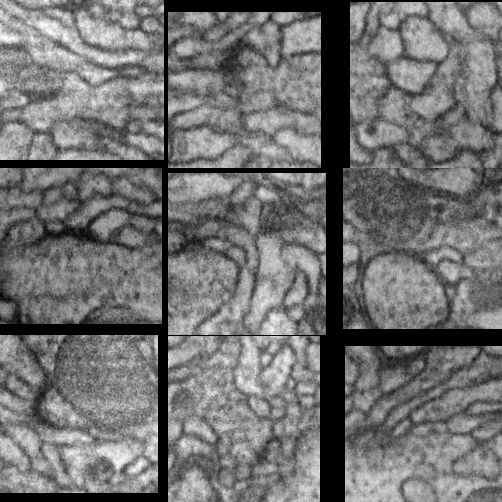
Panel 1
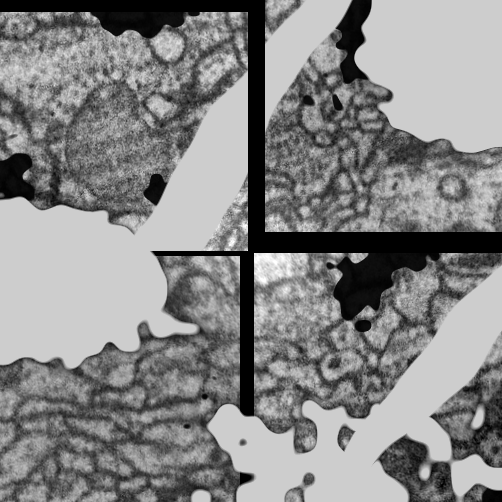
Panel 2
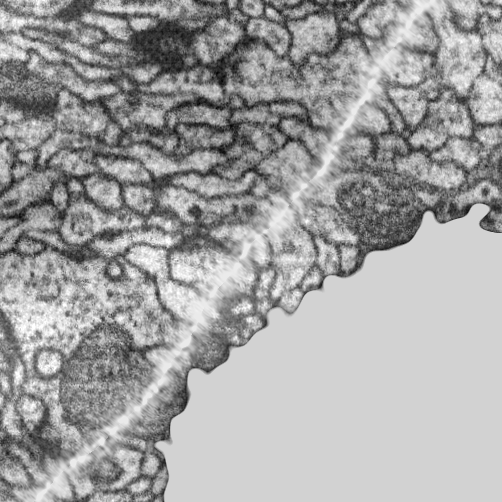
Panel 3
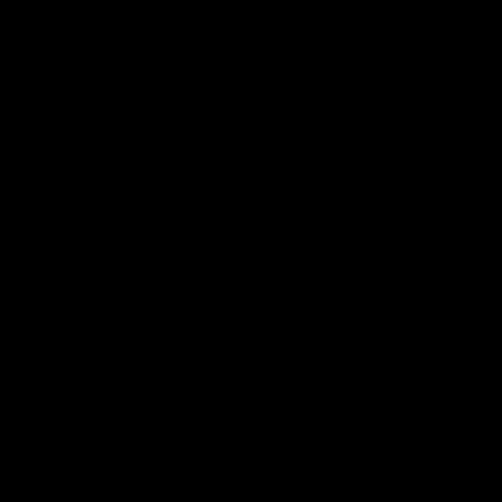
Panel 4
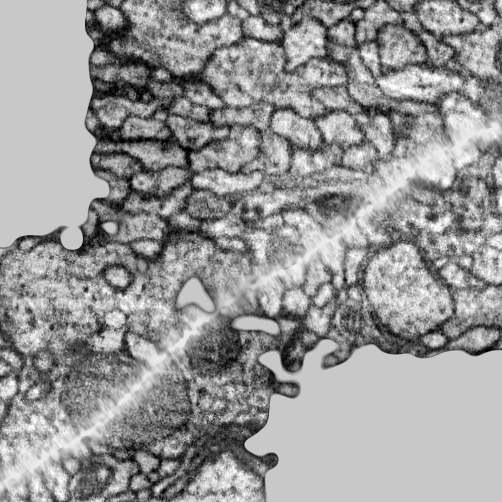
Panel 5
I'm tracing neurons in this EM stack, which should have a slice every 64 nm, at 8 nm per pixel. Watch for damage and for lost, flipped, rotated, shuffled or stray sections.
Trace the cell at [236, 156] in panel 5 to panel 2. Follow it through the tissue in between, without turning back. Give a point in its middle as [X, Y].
[227, 388]

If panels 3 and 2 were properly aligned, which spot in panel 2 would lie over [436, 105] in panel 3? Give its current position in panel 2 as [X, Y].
[397, 329]

